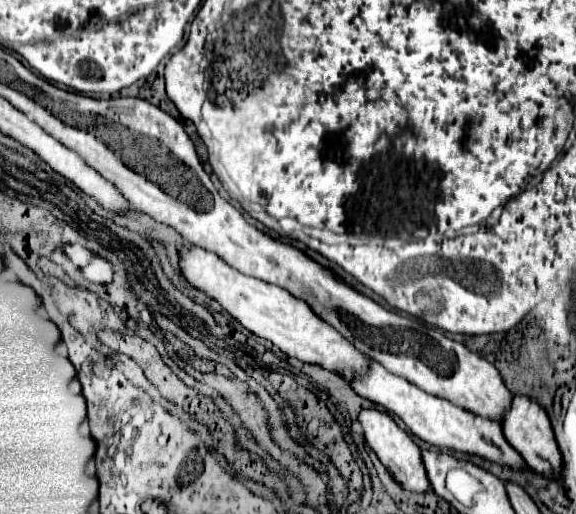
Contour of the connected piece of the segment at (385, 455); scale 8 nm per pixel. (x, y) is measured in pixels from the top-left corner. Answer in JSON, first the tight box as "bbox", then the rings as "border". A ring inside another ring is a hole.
{"bbox":[359,410,429,492],"border":[[[363,410],[359,414],[359,422],[363,426],[365,432],[365,440],[367,444],[375,450],[377,458],[381,460],[381,464],[387,468],[387,472],[391,474],[391,478],[399,484],[405,486],[405,490],[409,492],[429,492],[429,478],[425,474],[425,466],[423,466],[423,458],[421,458],[421,450],[419,446],[407,436],[405,430],[401,430],[391,416],[377,412],[377,410]]]}

